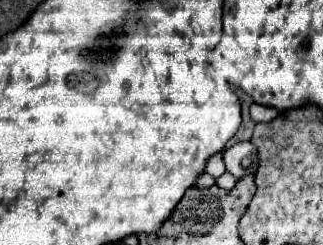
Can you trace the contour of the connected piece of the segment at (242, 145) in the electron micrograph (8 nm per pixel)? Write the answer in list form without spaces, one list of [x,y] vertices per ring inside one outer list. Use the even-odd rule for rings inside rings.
[[[237,142],[235,146],[227,148],[223,152],[223,160],[227,166],[227,172],[233,174],[237,180],[255,174],[259,166],[259,154],[257,148],[251,142]]]

